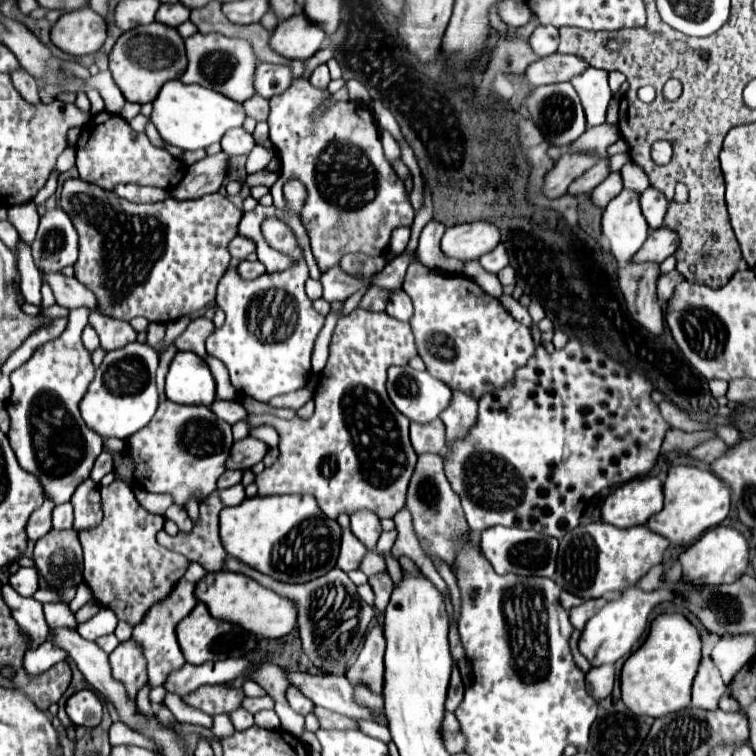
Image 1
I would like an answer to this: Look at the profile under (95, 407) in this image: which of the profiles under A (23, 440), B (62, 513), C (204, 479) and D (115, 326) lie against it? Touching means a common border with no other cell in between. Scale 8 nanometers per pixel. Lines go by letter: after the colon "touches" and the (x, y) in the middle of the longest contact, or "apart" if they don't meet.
A: touches (80, 410)
B: apart
C: touches (147, 423)
D: touches (121, 347)

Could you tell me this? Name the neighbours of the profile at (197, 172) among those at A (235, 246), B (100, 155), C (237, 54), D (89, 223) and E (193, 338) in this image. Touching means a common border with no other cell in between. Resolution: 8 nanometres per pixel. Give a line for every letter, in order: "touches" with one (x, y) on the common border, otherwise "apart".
A: apart
B: touches (180, 180)
C: apart
D: touches (193, 199)
E: apart

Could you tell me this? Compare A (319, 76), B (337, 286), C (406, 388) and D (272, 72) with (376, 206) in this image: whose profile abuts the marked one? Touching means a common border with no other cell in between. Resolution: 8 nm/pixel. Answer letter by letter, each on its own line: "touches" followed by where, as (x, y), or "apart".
A: touches (316, 87)
B: touches (330, 268)
C: apart
D: touches (283, 91)

